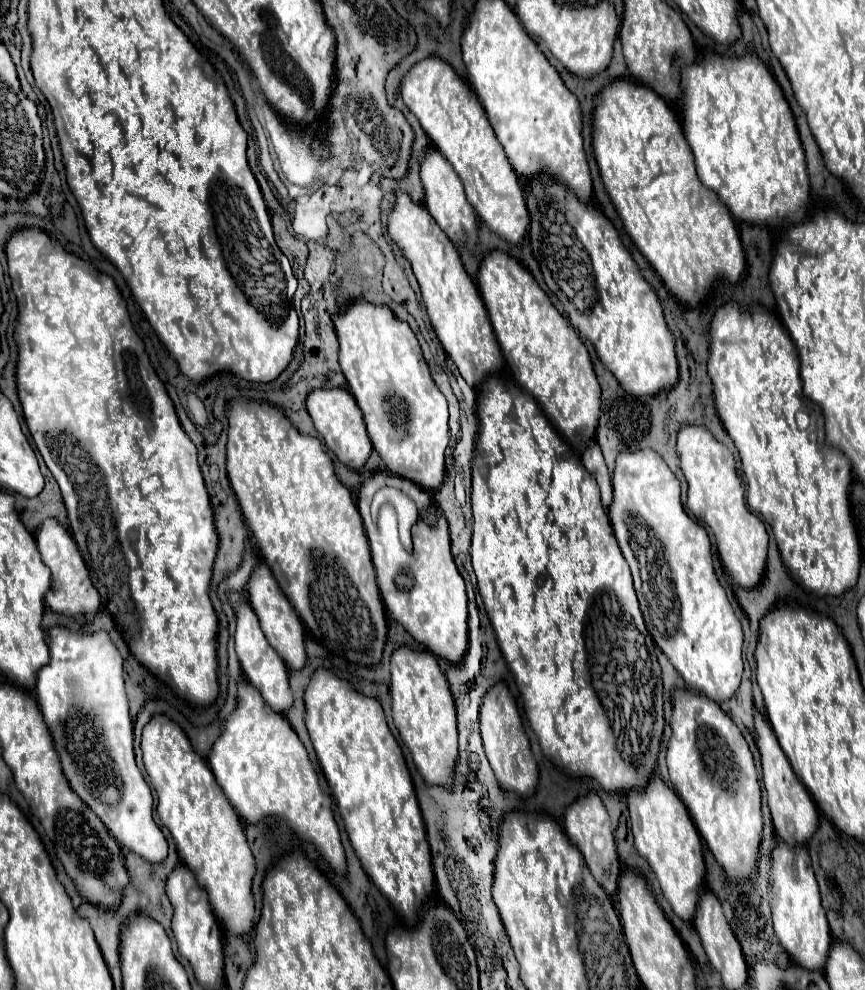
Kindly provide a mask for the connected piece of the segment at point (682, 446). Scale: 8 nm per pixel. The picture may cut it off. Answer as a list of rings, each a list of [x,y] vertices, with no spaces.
[[[683,425],[677,437],[677,453],[681,459],[681,471],[689,483],[687,507],[701,519],[717,541],[717,553],[723,567],[739,587],[757,587],[765,571],[767,559],[767,531],[761,519],[751,513],[745,501],[745,487],[741,483],[733,453],[719,443],[707,427]]]

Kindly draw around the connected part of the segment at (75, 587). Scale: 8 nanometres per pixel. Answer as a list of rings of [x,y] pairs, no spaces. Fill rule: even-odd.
[[[47,519],[35,539],[45,565],[51,569],[51,589],[45,595],[45,603],[49,605],[49,609],[53,609],[55,613],[63,613],[69,617],[85,617],[87,621],[91,621],[101,609],[101,597],[89,579],[89,571],[71,533],[55,519]]]

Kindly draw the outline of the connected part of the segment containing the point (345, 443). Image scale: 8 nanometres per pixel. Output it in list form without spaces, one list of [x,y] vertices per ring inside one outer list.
[[[315,389],[307,397],[307,411],[315,423],[315,429],[325,439],[327,449],[349,469],[363,469],[371,455],[371,441],[353,395],[347,389]]]

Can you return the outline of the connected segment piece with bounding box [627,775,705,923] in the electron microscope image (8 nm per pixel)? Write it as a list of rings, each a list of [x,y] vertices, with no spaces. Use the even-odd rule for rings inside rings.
[[[655,775],[649,785],[641,791],[631,791],[627,799],[631,833],[635,839],[635,849],[641,857],[647,859],[651,871],[655,873],[665,899],[671,909],[685,921],[691,923],[699,899],[699,889],[705,879],[705,861],[701,837],[673,789],[669,789],[659,775]]]

